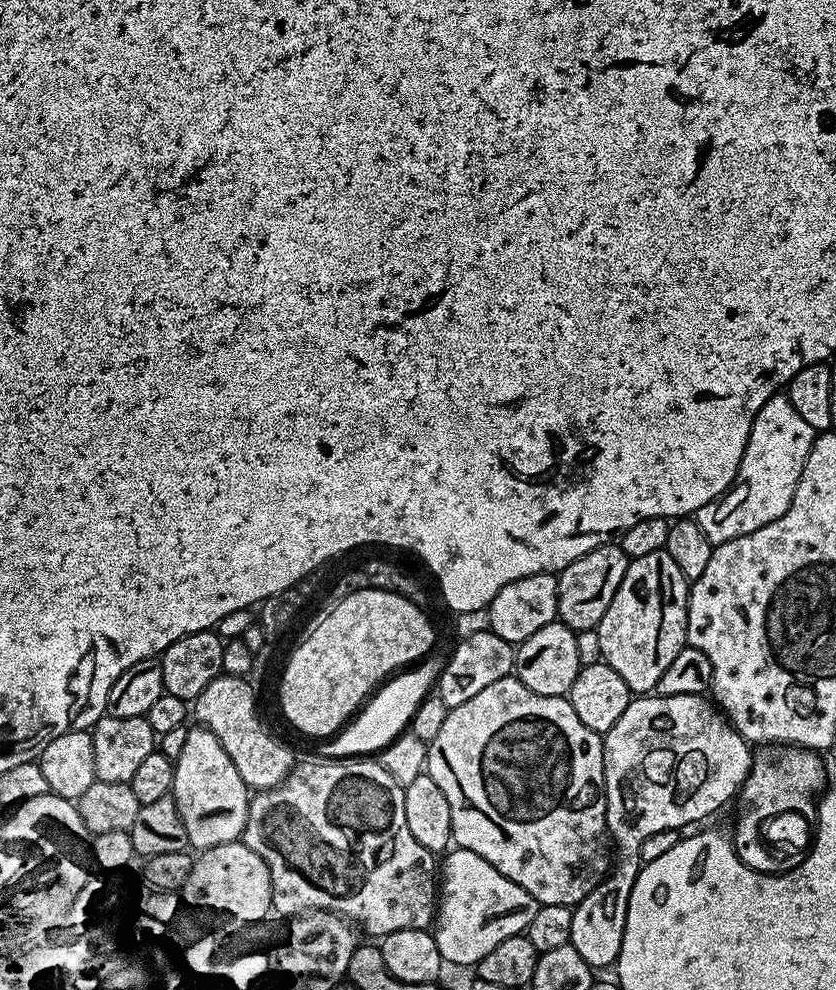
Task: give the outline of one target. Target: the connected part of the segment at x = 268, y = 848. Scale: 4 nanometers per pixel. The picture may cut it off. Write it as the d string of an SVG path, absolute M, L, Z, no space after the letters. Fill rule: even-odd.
M356 755L339 759L315 759L304 760L301 764L299 761L278 786L257 791L248 801L248 817L242 843L250 846L250 850L254 850L254 854L258 854L258 858L262 858L262 862L266 862L270 870L272 912L284 916L283 918L300 916L304 912L337 912L355 922L361 929L364 927L370 935L376 936L372 938L383 938L398 930L431 929L438 911L438 860L433 852L426 850L426 846L414 839L414 834L410 834L410 826L406 826L404 785L399 784L394 774L383 768L376 758Z

